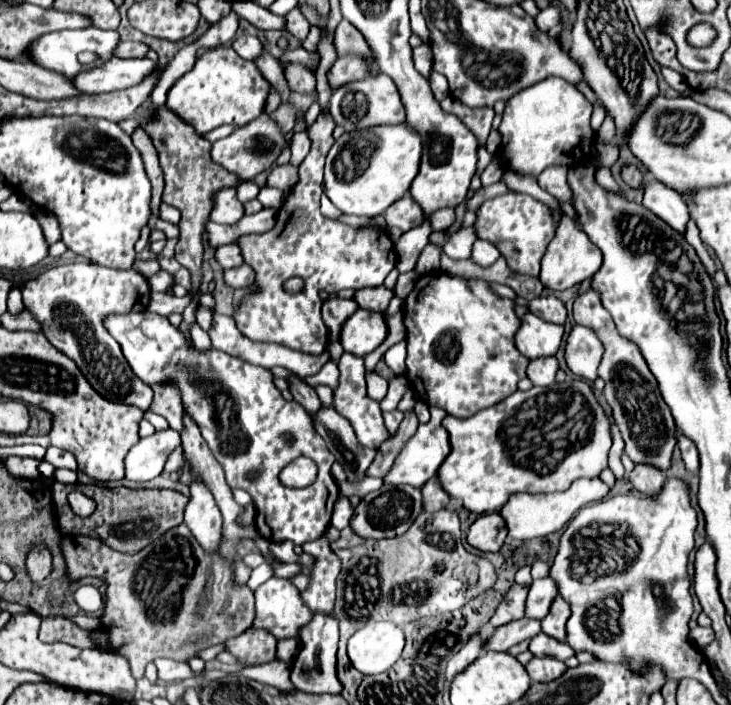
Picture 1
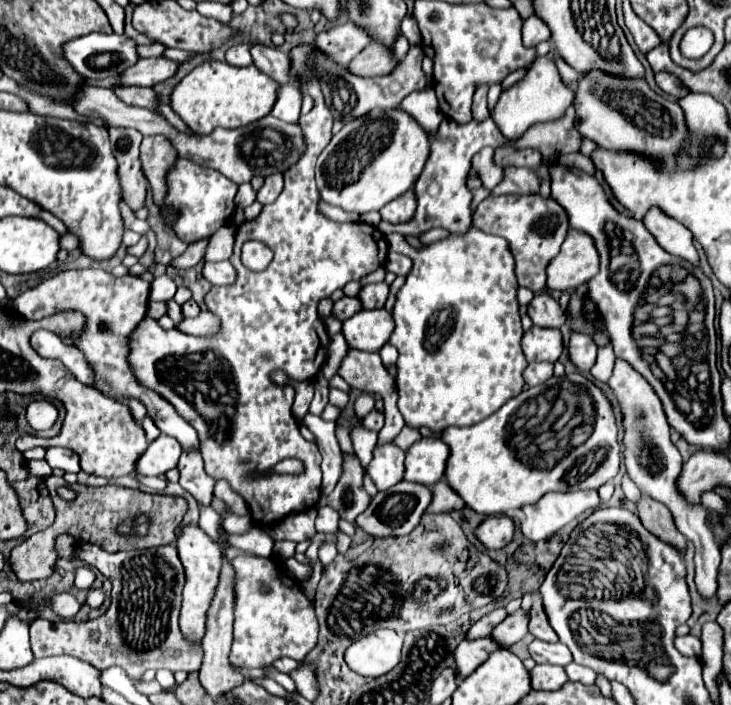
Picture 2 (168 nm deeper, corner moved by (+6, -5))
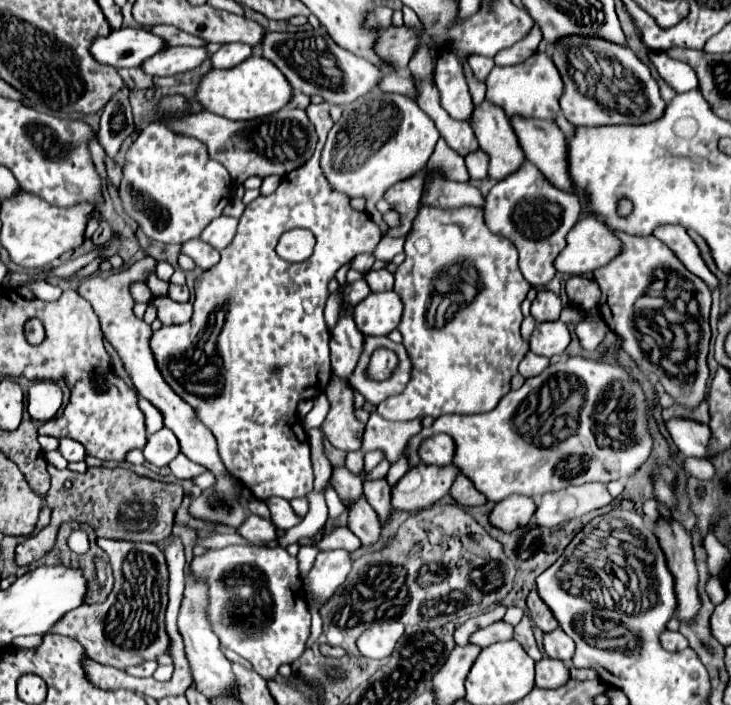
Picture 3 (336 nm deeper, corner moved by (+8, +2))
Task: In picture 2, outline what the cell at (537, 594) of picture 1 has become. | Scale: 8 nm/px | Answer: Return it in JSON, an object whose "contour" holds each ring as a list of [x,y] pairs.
{"contour":[[[519,609],[517,613],[507,615],[507,619],[493,629],[491,639],[495,639],[495,643],[499,643],[503,649],[509,649],[525,635],[527,635],[527,615],[523,613],[523,609]]]}

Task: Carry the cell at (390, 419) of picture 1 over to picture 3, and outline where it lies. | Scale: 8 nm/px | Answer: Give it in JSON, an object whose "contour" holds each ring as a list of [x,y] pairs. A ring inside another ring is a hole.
{"contour":[[[421,206],[421,212],[417,214],[417,220],[413,220],[413,228],[405,240],[405,262],[397,268],[395,272],[395,292],[399,294],[401,302],[403,302],[403,316],[401,322],[397,326],[397,330],[403,336],[403,346],[411,358],[411,380],[405,386],[405,390],[397,396],[391,396],[389,400],[383,400],[379,404],[379,414],[385,420],[397,420],[397,422],[409,422],[415,418],[439,418],[445,414],[483,414],[493,410],[499,400],[511,390],[511,378],[517,374],[517,366],[523,360],[523,356],[529,352],[529,344],[527,340],[523,340],[519,328],[523,322],[523,314],[521,314],[521,302],[525,300],[527,292],[529,292],[531,284],[523,280],[523,274],[517,266],[517,248],[513,246],[511,240],[493,234],[481,216],[481,208],[461,208],[461,210],[441,210],[441,208],[429,208],[429,206]],[[469,268],[475,270],[475,274],[469,272]]]}

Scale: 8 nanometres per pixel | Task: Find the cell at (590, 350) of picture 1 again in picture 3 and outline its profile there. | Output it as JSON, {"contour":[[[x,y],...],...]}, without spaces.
{"contour":[[[579,322],[575,332],[579,336],[579,342],[581,342],[583,350],[585,352],[593,352],[601,344],[601,340],[603,340],[605,332],[609,332],[609,328],[607,328],[605,322],[597,322],[597,324],[593,324],[593,322]]]}

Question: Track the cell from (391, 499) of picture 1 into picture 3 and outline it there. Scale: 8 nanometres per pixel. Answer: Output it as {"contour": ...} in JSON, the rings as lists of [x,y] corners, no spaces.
{"contour":[[[419,464],[411,468],[393,488],[391,504],[393,510],[419,512],[439,502],[451,488],[459,470],[453,464],[427,466]]]}

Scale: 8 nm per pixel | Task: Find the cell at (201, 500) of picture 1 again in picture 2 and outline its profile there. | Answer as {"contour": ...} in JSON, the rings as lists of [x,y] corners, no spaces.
{"contour":[[[185,525],[183,527],[183,533],[177,539],[177,549],[179,549],[179,559],[185,567],[185,589],[183,589],[183,603],[181,603],[181,613],[179,613],[179,627],[183,631],[183,637],[187,637],[189,643],[201,645],[201,639],[205,635],[207,611],[209,611],[211,599],[215,597],[215,587],[219,583],[223,555],[221,555],[219,545],[213,543],[199,529],[199,525]]]}

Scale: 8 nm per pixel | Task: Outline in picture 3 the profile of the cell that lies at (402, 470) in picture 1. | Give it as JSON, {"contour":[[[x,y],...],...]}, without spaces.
{"contour":[[[435,434],[421,442],[417,454],[423,464],[435,464],[435,466],[447,466],[453,460],[455,444],[453,438],[447,434]]]}

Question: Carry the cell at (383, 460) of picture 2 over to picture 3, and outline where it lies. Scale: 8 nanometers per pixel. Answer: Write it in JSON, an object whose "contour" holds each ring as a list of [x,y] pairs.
{"contour":[[[379,478],[379,480],[369,480],[363,482],[363,492],[369,500],[369,504],[373,506],[373,510],[377,512],[379,520],[385,524],[385,520],[391,516],[393,508],[389,504],[389,494],[391,494],[391,486],[387,484],[387,478]]]}

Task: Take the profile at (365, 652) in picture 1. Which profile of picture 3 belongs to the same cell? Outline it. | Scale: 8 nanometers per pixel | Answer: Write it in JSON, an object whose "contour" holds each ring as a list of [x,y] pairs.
{"contour":[[[377,622],[369,630],[365,630],[359,640],[357,648],[361,656],[383,660],[389,658],[397,640],[403,636],[403,624],[399,622]]]}

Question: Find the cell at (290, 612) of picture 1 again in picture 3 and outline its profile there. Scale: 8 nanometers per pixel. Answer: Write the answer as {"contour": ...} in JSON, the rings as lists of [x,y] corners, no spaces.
{"contour":[[[227,546],[195,556],[191,570],[209,578],[209,618],[221,646],[249,660],[265,680],[277,674],[283,662],[293,662],[305,652],[311,614],[305,602],[297,558],[275,546]]]}

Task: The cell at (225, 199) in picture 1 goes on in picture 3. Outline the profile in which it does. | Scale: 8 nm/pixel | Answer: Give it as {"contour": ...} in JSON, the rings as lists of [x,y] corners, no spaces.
{"contour":[[[151,122],[141,130],[127,152],[119,196],[123,200],[125,212],[137,220],[149,238],[163,244],[183,244],[197,238],[213,218],[221,216],[223,208],[231,202],[231,186],[233,182],[225,166],[221,166],[217,160],[211,160],[207,148],[199,140],[177,136],[161,122]]]}

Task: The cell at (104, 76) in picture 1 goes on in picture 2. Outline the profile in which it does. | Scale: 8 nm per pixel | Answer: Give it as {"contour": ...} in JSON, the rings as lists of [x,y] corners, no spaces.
{"contour":[[[149,57],[139,59],[133,67],[129,67],[121,75],[121,85],[139,85],[139,87],[155,87],[157,83],[167,81],[179,69],[179,63],[167,57]]]}

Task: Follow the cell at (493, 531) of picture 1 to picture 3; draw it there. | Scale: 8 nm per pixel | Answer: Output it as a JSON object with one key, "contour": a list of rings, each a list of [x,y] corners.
{"contour":[[[509,496],[495,504],[495,508],[489,514],[489,524],[503,532],[513,532],[521,526],[525,526],[533,516],[535,502],[525,496]]]}

